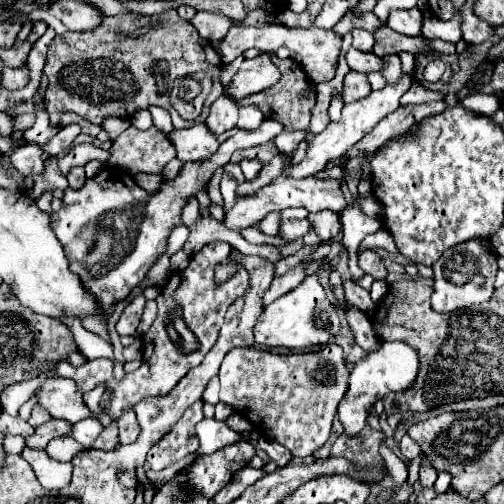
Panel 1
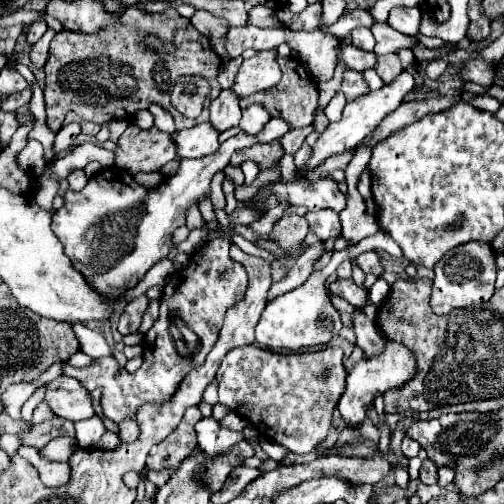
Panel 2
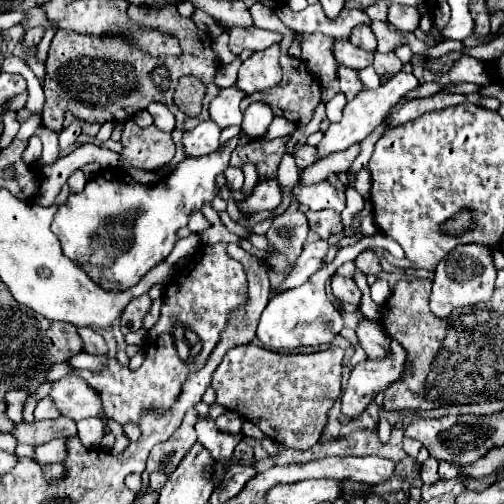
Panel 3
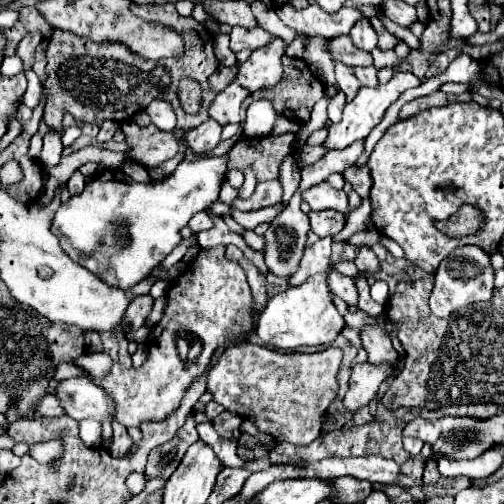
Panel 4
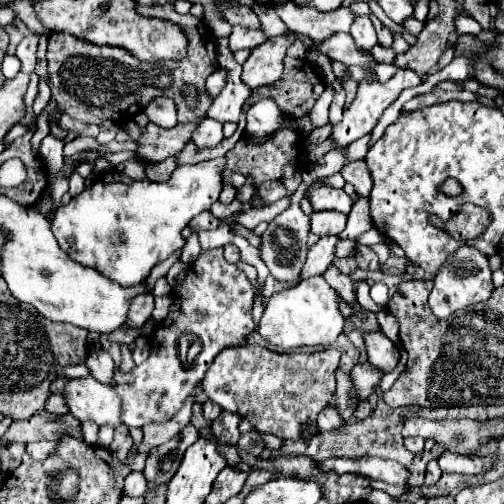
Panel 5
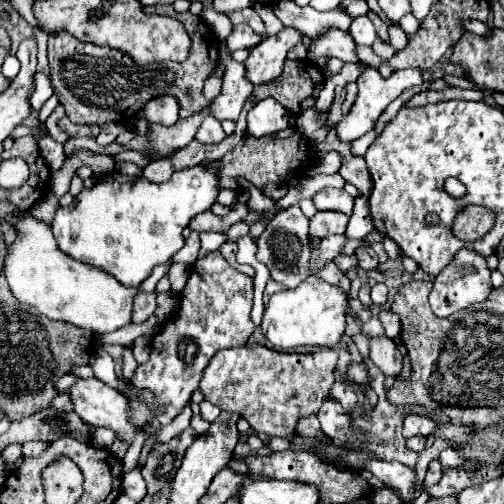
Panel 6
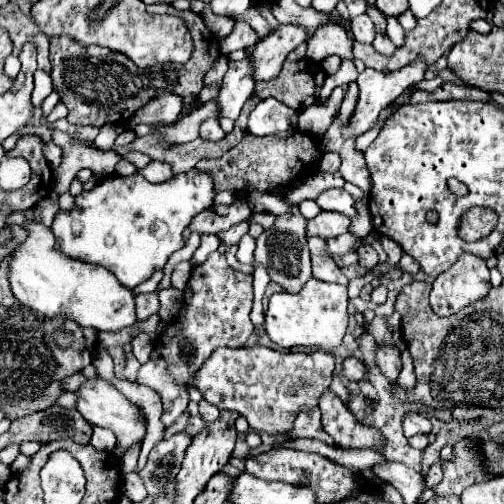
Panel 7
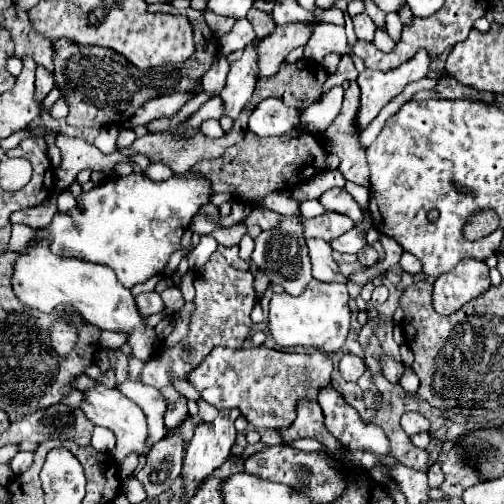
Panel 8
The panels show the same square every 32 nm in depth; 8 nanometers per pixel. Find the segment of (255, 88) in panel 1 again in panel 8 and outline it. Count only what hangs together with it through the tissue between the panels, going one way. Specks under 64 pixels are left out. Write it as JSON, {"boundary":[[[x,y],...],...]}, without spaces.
{"boundary":[[[314,22],[302,24],[284,24],[278,26],[270,36],[260,42],[258,58],[260,58],[260,76],[272,76],[278,72],[284,58],[298,46],[304,46],[314,30]]]}

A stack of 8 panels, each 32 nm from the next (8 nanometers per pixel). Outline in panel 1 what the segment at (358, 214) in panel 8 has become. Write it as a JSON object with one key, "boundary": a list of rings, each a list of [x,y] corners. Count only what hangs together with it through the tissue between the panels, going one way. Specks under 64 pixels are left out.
{"boundary":[[[278,176],[274,182],[270,182],[268,186],[260,188],[254,196],[250,198],[236,198],[236,204],[230,212],[226,212],[226,228],[230,230],[240,230],[240,228],[248,228],[254,226],[256,222],[260,222],[270,210],[284,210],[288,206],[304,206],[308,212],[320,212],[320,210],[332,210],[332,212],[342,212],[346,208],[346,198],[340,190],[340,182],[336,182],[334,178],[302,178],[302,180],[294,180],[294,178],[284,178]]]}

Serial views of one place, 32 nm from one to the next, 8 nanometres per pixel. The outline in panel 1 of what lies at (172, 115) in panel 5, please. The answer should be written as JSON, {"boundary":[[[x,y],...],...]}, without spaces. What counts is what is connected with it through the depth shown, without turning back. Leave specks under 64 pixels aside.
{"boundary":[[[150,106],[148,108],[150,114],[152,114],[152,120],[154,120],[154,126],[162,132],[172,132],[174,126],[172,126],[172,120],[170,120],[170,114],[164,110],[164,108],[158,108],[158,106]]]}

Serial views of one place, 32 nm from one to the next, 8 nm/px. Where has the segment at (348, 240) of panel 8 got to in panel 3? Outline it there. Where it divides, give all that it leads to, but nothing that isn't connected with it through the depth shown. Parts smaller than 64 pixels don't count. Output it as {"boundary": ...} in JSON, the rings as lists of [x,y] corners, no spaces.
{"boundary":[[[316,240],[312,244],[306,244],[304,246],[304,252],[296,264],[296,268],[292,270],[292,274],[288,274],[288,278],[282,282],[282,286],[278,288],[280,292],[282,290],[288,290],[288,288],[294,288],[294,286],[300,286],[304,284],[314,272],[318,272],[320,268],[324,268],[324,258],[328,254],[328,240]]]}

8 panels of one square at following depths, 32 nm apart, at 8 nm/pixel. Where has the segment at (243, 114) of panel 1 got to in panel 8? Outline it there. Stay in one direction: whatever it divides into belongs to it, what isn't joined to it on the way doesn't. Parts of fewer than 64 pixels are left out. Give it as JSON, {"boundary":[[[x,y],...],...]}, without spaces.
{"boundary":[[[266,98],[262,100],[252,116],[248,128],[258,136],[284,136],[300,124],[300,112],[282,104],[282,100]]]}

